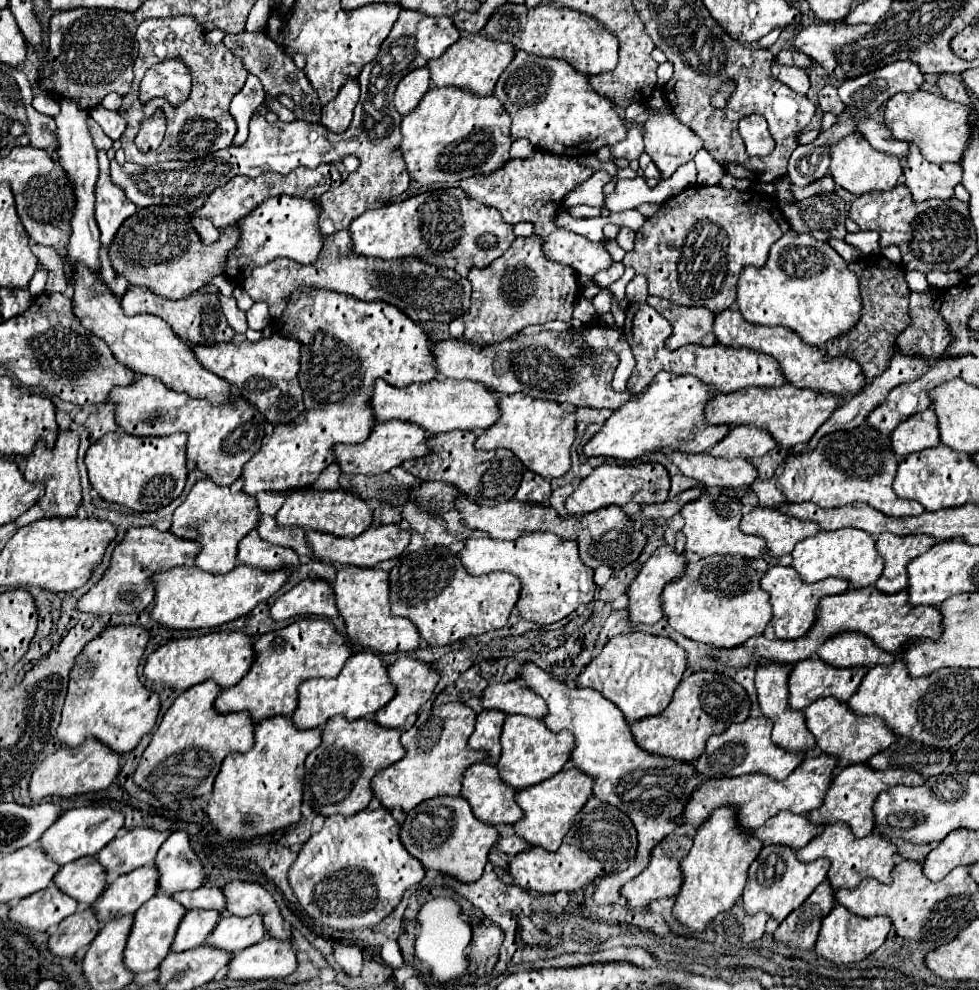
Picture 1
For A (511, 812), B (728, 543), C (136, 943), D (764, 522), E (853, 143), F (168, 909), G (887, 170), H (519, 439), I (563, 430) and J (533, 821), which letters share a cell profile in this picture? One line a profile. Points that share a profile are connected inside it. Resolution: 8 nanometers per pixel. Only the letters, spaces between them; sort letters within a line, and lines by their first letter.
A
B
C F
D
E G
H I
J

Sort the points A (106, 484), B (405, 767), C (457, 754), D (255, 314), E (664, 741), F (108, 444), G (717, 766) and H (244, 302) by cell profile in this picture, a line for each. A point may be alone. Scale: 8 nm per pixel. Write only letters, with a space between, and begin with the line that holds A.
A F
B C
D
E
G
H

